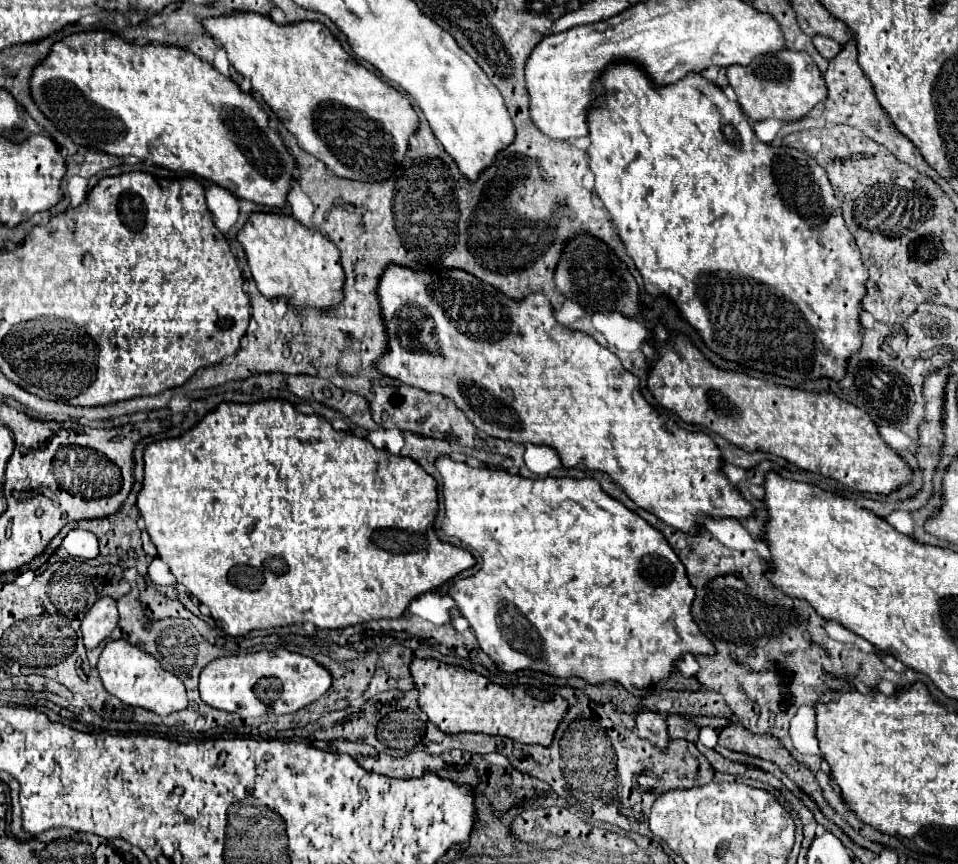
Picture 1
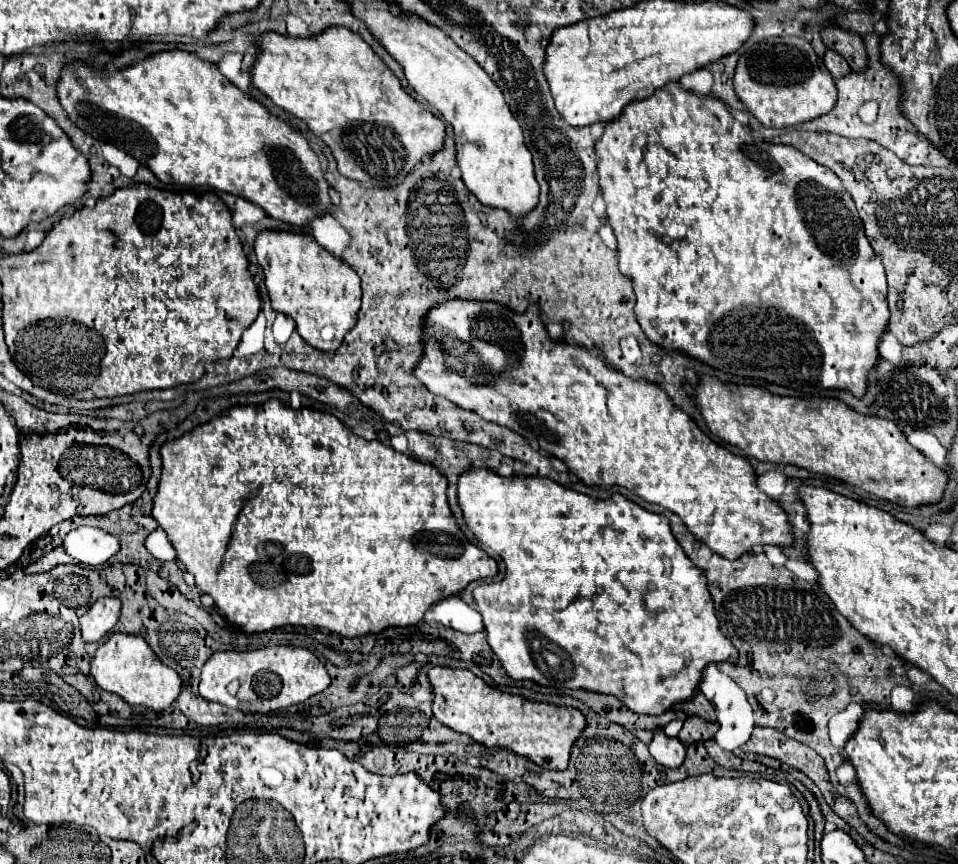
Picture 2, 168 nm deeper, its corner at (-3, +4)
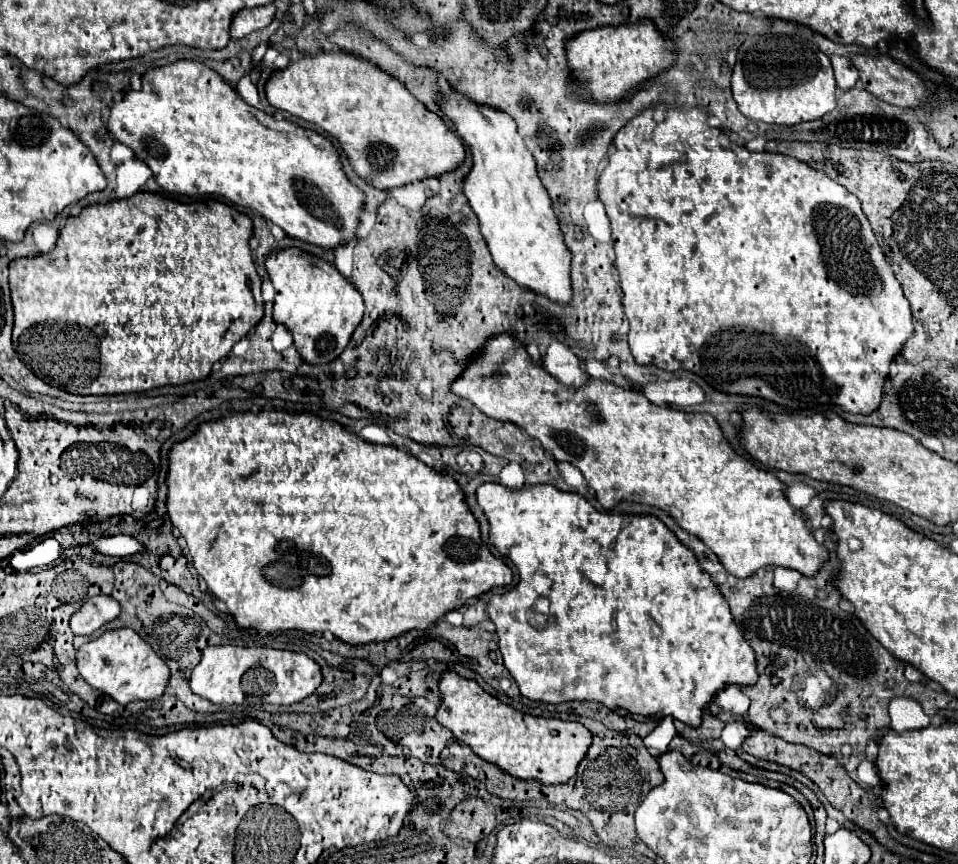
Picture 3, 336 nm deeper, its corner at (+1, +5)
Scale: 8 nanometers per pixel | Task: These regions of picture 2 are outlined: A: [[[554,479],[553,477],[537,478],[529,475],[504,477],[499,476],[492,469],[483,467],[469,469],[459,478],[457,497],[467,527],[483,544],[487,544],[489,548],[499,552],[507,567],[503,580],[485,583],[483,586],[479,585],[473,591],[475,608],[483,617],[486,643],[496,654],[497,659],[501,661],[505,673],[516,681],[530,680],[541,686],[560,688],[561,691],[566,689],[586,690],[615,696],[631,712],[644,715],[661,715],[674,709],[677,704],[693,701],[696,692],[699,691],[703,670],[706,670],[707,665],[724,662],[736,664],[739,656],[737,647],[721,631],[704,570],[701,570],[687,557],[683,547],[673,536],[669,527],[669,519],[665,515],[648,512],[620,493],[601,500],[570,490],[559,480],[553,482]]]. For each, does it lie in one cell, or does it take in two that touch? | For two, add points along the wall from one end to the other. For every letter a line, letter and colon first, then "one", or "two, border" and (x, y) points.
A: one

